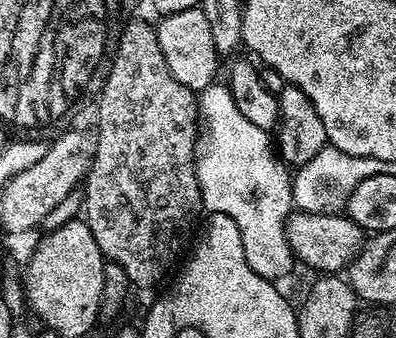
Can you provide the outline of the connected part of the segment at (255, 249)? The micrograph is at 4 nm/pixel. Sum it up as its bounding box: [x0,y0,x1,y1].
[196,83,297,282]

